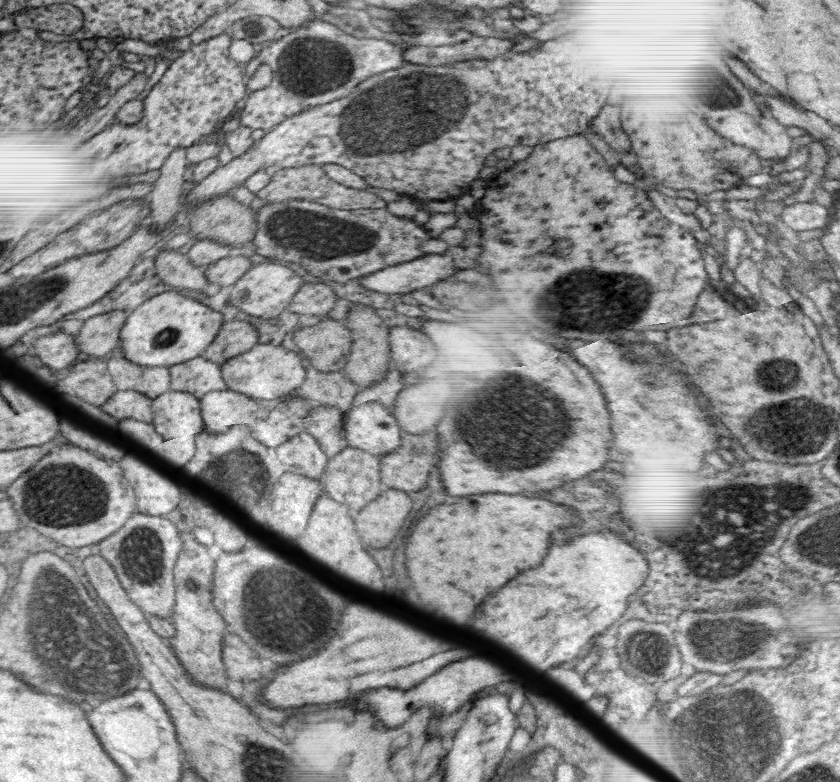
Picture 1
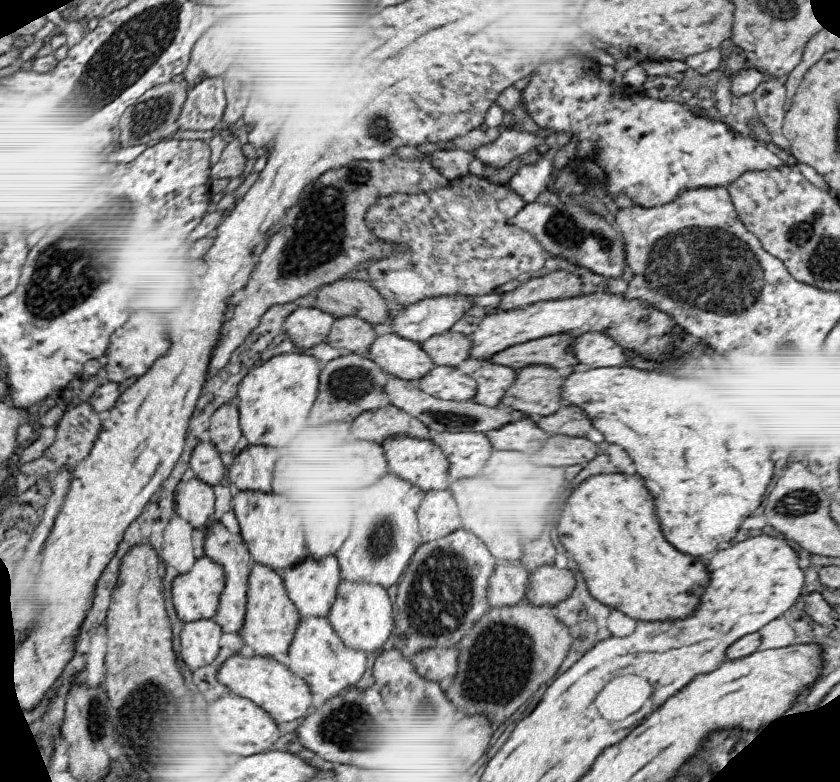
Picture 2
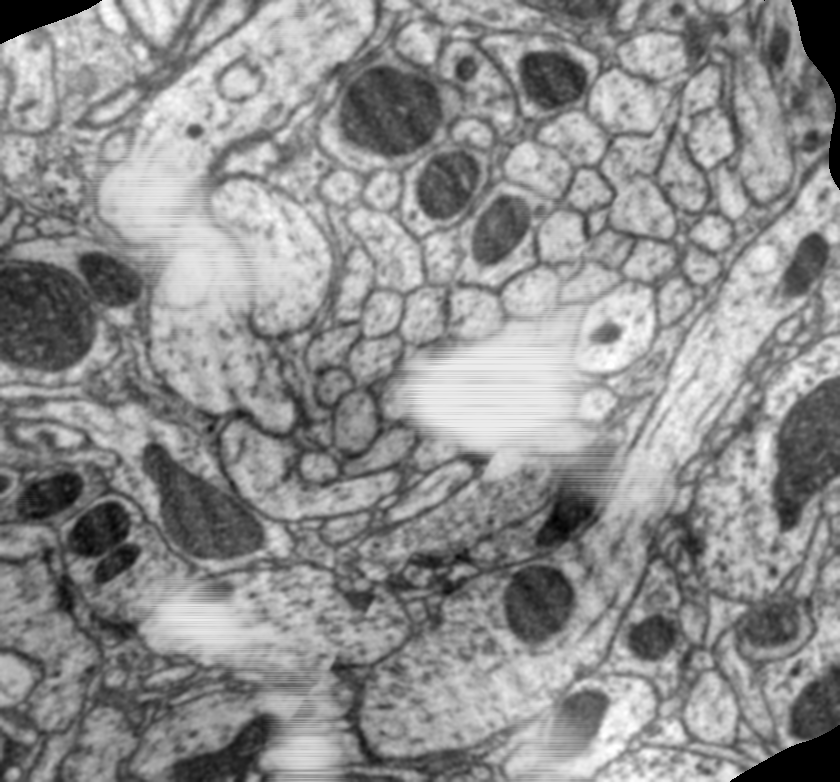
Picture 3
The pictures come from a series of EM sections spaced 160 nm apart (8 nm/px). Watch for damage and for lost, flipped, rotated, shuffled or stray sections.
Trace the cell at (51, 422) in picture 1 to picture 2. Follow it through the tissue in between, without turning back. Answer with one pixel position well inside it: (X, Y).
(197, 595)

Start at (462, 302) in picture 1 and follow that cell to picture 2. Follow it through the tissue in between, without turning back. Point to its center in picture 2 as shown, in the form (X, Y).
(557, 285)

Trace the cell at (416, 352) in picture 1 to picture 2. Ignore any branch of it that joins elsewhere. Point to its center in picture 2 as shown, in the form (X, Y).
(594, 350)

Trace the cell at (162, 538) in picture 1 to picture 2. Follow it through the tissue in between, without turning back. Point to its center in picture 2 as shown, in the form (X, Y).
(356, 728)

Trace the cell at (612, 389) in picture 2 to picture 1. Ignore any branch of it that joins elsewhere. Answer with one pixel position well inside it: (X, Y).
(397, 639)

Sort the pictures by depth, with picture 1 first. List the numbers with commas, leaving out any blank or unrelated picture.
1, 3, 2

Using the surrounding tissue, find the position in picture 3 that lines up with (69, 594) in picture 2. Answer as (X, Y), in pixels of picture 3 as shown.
(825, 128)

